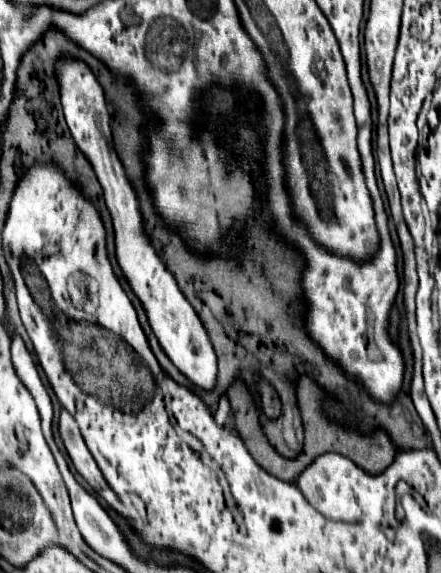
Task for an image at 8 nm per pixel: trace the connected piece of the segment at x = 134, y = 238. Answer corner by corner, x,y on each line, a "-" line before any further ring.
58,58
54,64
54,76
56,76
56,82
60,86
60,102
64,108
66,124
68,124
78,148
90,160
100,184
104,188
106,206
108,206
112,220
114,220
118,264
124,270
132,290
136,292
136,296
144,304
150,326
152,326
160,346
164,348
164,352
172,360
172,364
194,386
198,386
206,392
212,392
216,386
216,374
218,374
214,348
210,344
210,338
208,338
204,326
200,324
200,318
194,318
194,308
190,306
190,302
179,289
174,276
164,268
164,264
156,256
154,248
150,246
150,240
144,232
138,198
136,198
136,193
127,180
114,142
112,142
110,114
106,110
104,92
98,84
96,76
92,74
92,70
82,60
76,60
76,58

